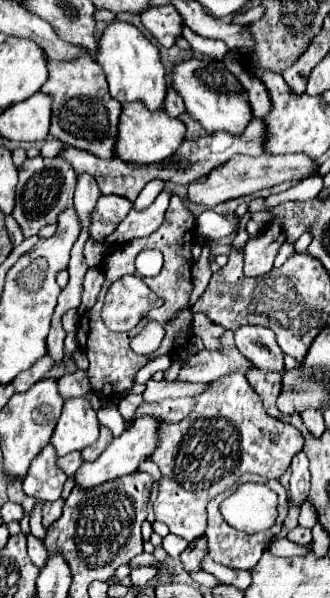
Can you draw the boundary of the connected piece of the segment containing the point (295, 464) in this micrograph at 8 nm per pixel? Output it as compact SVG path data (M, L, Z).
M299 451L291 461L291 481L289 481L289 501L297 507L301 507L307 501L309 495L309 469L307 469L307 457L303 451Z

